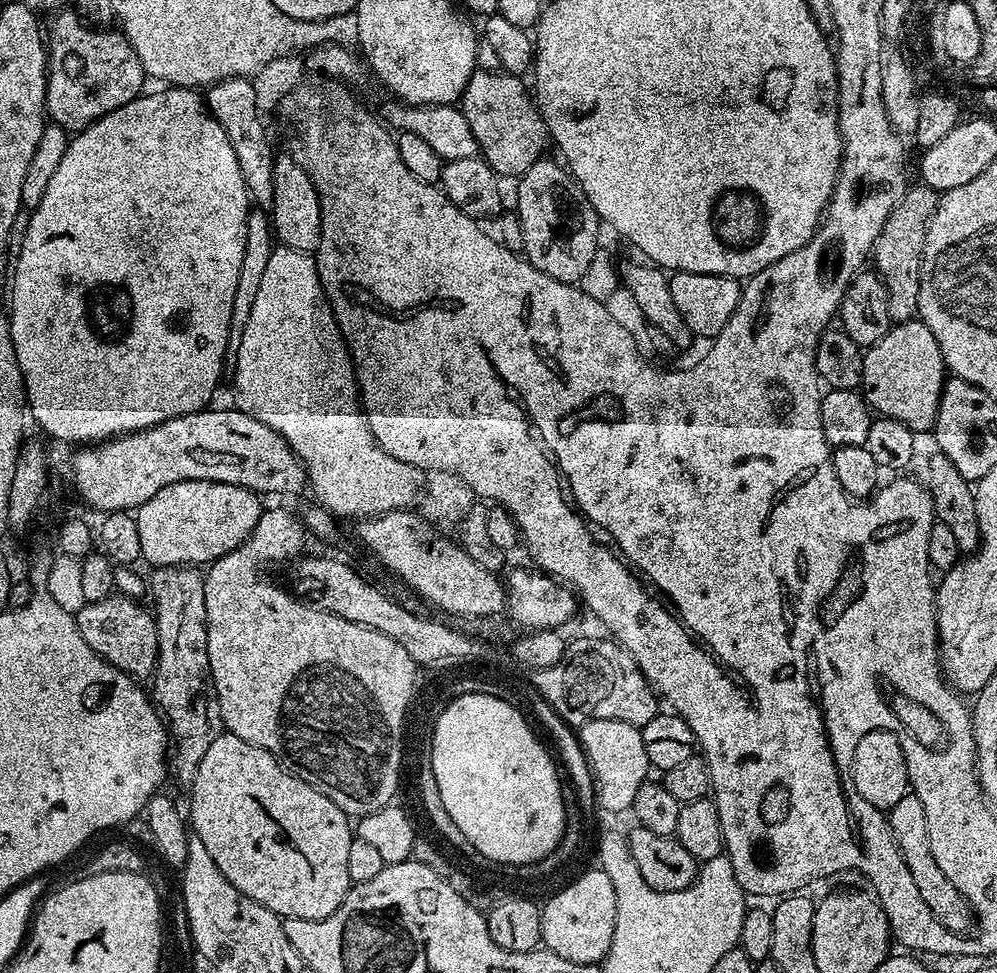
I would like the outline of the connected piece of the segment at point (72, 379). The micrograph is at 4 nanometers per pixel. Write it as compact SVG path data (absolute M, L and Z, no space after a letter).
M167 86L160 94L146 94L136 96L126 106L118 106L118 110L110 110L102 118L98 118L90 126L86 126L81 132L75 133L69 139L62 160L58 163L57 170L50 177L46 185L46 196L38 202L35 211L31 213L32 228L24 232L20 240L20 253L14 256L14 267L11 269L12 276L12 309L6 312L8 325L10 326L10 338L14 346L16 361L20 367L20 373L24 376L24 395L26 408L34 419L40 423L40 428L48 436L61 440L64 444L76 444L75 446L88 446L93 442L110 440L113 436L124 436L128 432L137 432L143 428L153 428L155 424L166 422L170 418L185 416L191 412L199 412L207 409L213 403L212 395L220 384L220 375L226 372L224 354L227 346L227 331L230 330L230 316L233 309L234 290L237 289L238 274L242 267L242 256L246 247L246 224L250 211L250 197L248 188L242 178L242 170L238 170L238 158L234 158L234 146L230 146L230 138L226 138L226 130L218 126L218 122L208 111L205 97L199 91L191 88L178 88Z

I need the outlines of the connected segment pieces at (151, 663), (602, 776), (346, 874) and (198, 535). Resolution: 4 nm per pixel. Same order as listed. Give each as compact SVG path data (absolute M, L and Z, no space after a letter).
M113 594L98 602L85 602L74 615L78 634L86 638L86 646L90 646L90 650L94 650L106 662L118 666L118 670L145 678L156 671L158 630L155 615L140 603L139 599L133 597Z
M598 718L579 725L578 735L580 745L584 747L584 757L588 759L588 767L592 769L592 784L596 788L596 803L608 812L627 813L634 802L634 794L649 779L650 765L646 758L646 746L642 746L642 734L640 729L633 724L618 722L610 718Z
M227 730L221 732L218 738L214 738L214 742L210 742L202 763L198 765L198 774L194 774L190 791L192 793L188 796L186 816L190 821L191 831L198 838L202 838L202 846L206 846L210 858L214 858L214 866L218 866L218 870L222 870L222 874L226 874L228 881L246 898L254 898L254 902L266 906L281 918L293 916L307 920L321 920L334 914L334 910L338 910L338 906L342 906L348 889L353 885L350 870L346 870L346 866L348 865L350 842L354 838L354 828L350 823L350 817L338 806L334 806L334 802L330 802L330 798L326 798L326 794L322 794L314 786L310 786L292 775L276 757L271 756L266 750L262 750L250 742L242 742L242 738L230 734Z
M187 480L162 486L162 490L158 490L158 494L150 498L150 502L146 502L134 512L138 522L138 538L142 542L142 557L145 561L149 560L156 568L165 568L171 564L207 566L213 560L222 558L226 553L240 547L247 540L262 511L260 500L261 497L249 488L226 482Z

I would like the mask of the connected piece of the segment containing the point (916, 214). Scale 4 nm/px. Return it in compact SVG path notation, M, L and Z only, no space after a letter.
M923 182L913 183L908 193L898 202L898 206L890 210L890 218L886 218L886 226L882 226L870 253L871 259L876 259L875 271L886 286L890 318L894 322L913 319L918 313L918 286L926 230L932 221L937 199L938 193L933 188Z

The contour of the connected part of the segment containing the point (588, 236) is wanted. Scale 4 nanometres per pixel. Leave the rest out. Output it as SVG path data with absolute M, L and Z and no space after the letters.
M548 159L534 162L520 177L514 211L522 226L523 255L544 274L576 284L600 248L600 219L571 173L559 161Z

